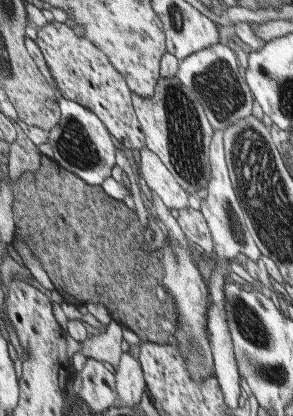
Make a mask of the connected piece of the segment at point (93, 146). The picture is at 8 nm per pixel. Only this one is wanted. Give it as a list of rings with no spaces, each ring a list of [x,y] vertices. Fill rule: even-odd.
[[[65,97],[60,99],[62,109],[61,121],[50,131],[50,145],[54,158],[65,170],[87,182],[89,186],[100,185],[113,175],[113,167],[117,165],[117,147],[113,134],[105,122],[84,105]]]

